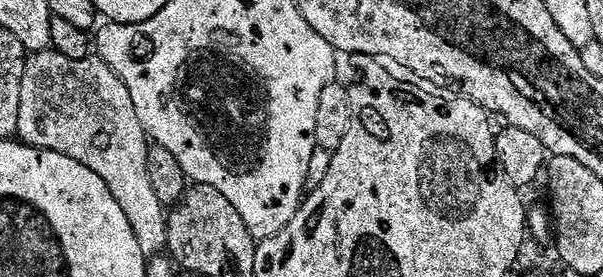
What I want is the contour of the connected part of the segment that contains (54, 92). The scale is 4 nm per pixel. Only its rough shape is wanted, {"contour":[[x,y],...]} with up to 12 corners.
{"contour":[[103,59],[24,68],[16,135],[106,181],[145,257],[167,248],[149,137]]}

